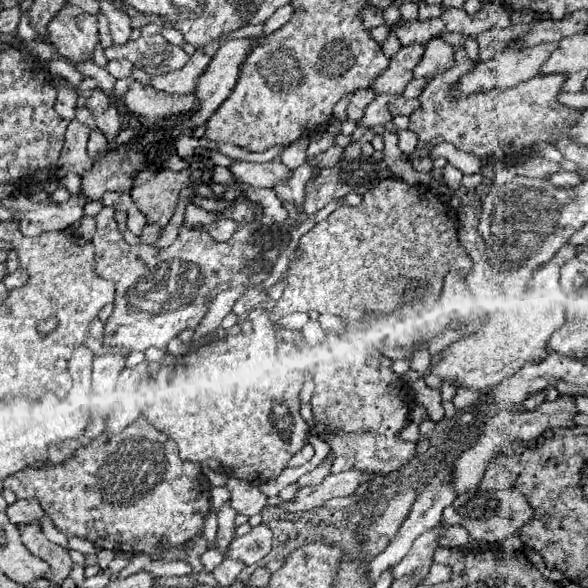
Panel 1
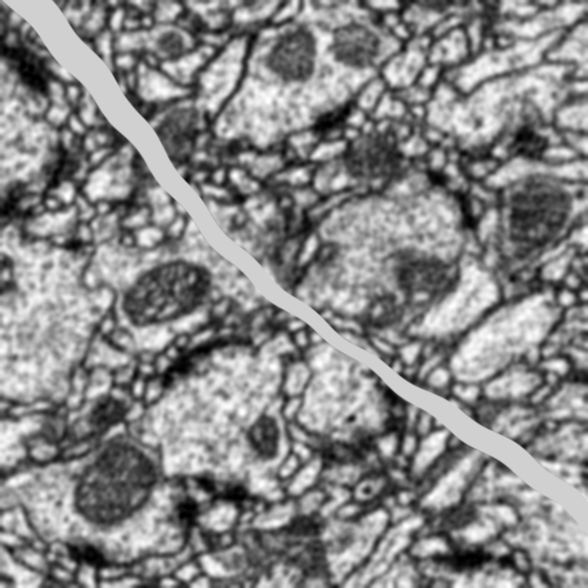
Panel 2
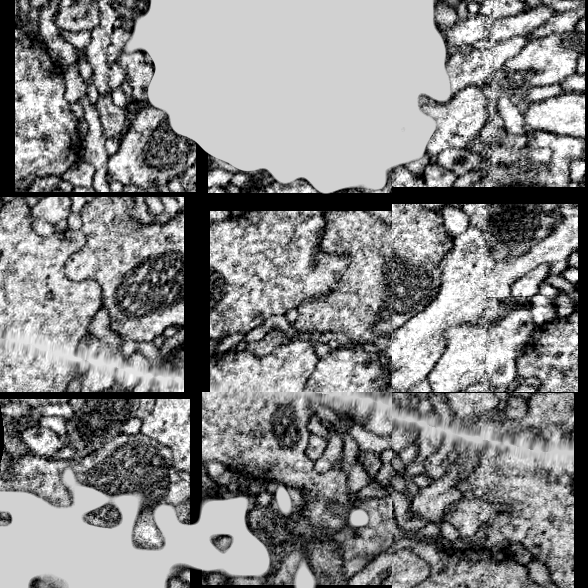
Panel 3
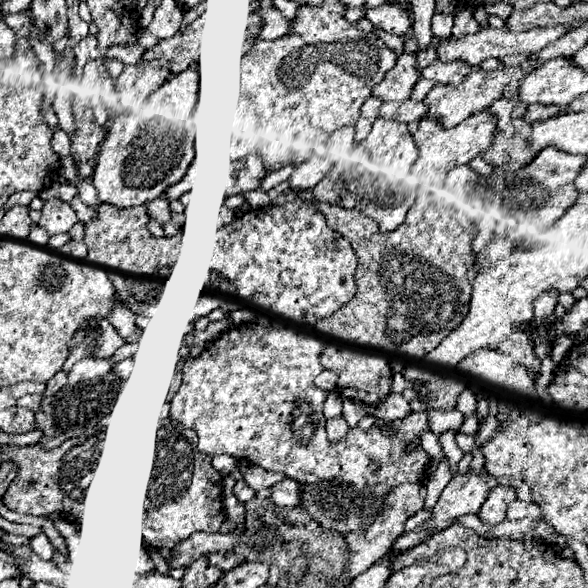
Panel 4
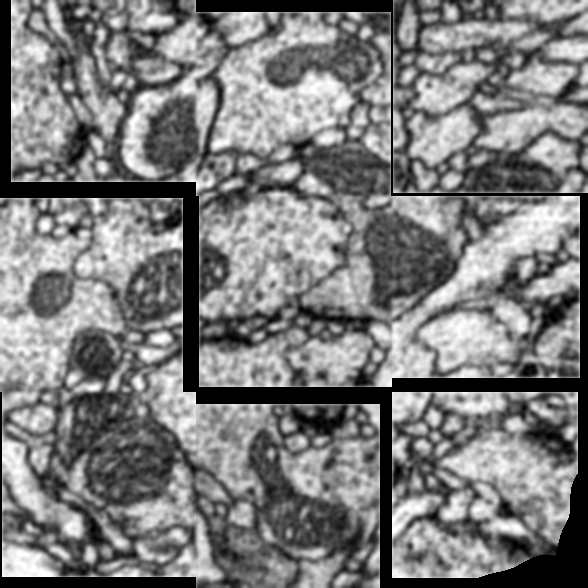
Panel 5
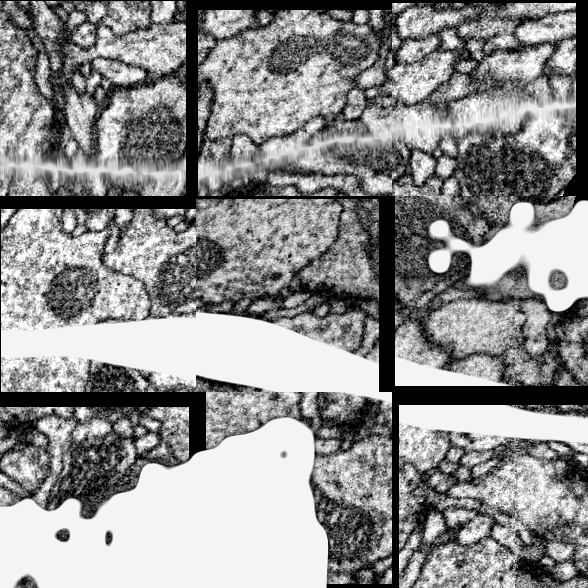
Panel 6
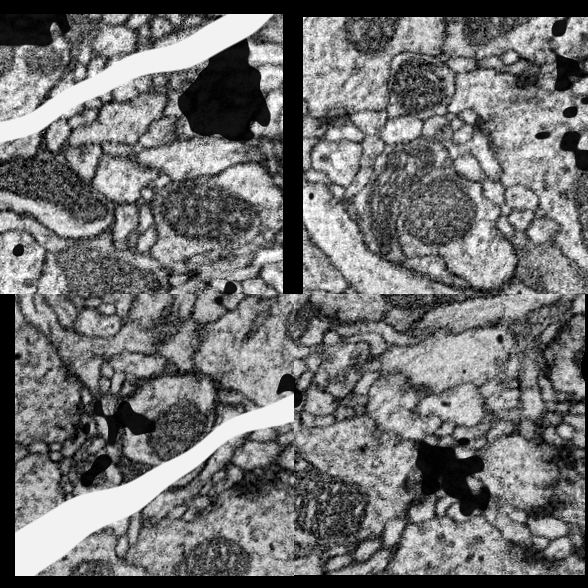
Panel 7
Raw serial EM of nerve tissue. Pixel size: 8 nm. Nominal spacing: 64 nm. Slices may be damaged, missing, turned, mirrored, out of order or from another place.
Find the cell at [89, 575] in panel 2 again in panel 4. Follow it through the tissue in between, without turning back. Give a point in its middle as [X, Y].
[41, 544]

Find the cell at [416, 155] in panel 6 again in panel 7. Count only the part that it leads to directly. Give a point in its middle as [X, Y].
[126, 220]

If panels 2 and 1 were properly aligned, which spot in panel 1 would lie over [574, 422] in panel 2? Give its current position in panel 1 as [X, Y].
[572, 430]

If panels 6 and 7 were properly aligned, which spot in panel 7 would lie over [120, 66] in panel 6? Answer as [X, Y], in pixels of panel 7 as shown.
[146, 358]

